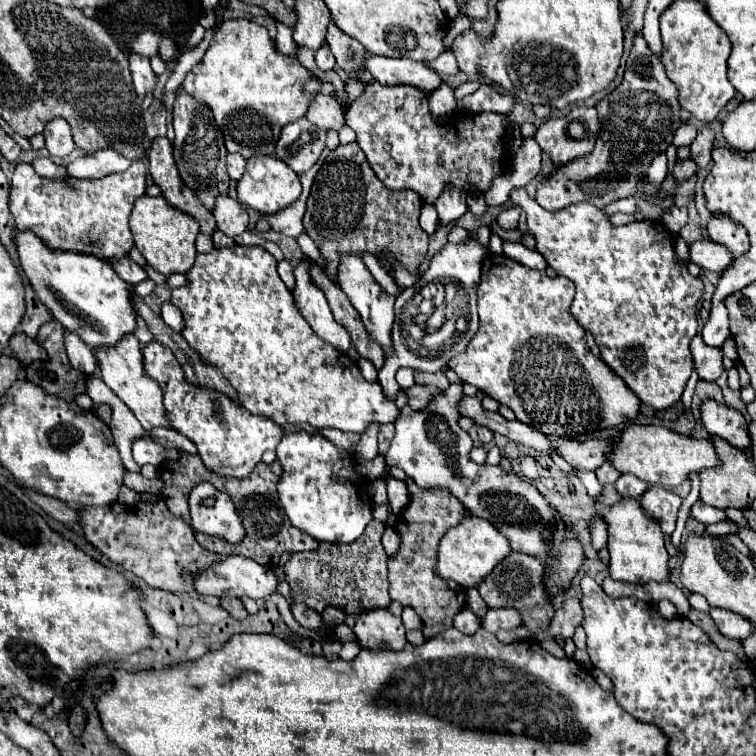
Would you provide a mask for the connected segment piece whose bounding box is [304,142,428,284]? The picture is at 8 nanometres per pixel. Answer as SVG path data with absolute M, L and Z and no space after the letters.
M346 144L332 150L322 168L318 170L312 192L308 196L308 208L304 214L304 232L314 240L322 258L326 260L326 274L338 284L338 266L344 254L372 254L378 260L386 260L388 276L394 278L396 266L390 262L386 252L410 274L416 274L424 262L428 250L428 234L420 228L420 196L410 190L392 192L376 178L374 170L368 166L360 146Z

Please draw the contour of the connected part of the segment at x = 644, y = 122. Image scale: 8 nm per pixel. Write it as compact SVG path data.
M638 32L620 86L596 104L600 132L592 154L586 154L584 160L570 162L564 170L556 170L550 178L544 178L538 184L536 202L546 210L556 212L578 202L604 208L614 200L634 196L644 182L654 156L664 154L672 144L674 132L682 124L680 110L676 86L666 78L660 58L652 54L642 32Z

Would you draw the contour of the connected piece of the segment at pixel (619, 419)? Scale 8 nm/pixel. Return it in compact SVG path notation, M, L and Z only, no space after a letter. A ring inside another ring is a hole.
M488 254L482 264L478 284L480 328L468 350L448 362L448 366L466 384L492 396L496 402L514 410L516 418L528 426L536 426L548 436L582 438L586 434L626 424L638 416L640 400L612 374L612 370L596 358L584 338L584 328L570 312L574 284L564 276L550 278L546 272L530 270L508 256Z

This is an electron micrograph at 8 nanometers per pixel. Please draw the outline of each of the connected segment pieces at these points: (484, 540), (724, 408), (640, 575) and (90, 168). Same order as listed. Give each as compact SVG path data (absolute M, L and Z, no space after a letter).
M464 516L464 520L450 528L438 542L436 552L436 576L444 580L454 580L464 588L474 588L490 570L510 552L508 540L498 534L498 530L484 518L476 516Z
M706 398L700 404L700 420L710 436L724 438L736 448L750 448L748 422L740 410Z
M620 500L618 504L610 506L602 516L608 520L608 550L610 550L608 574L612 580L628 584L670 580L672 570L668 566L670 556L664 548L664 534L660 532L660 526L656 526L656 522L652 522L640 510L638 500Z
M98 150L92 156L82 156L82 158L76 158L74 162L70 162L68 176L96 180L96 178L102 178L104 174L122 172L128 166L130 166L130 162L122 154L118 154L114 150Z

